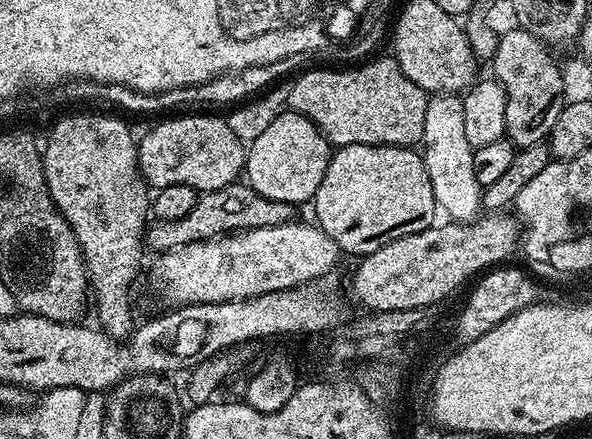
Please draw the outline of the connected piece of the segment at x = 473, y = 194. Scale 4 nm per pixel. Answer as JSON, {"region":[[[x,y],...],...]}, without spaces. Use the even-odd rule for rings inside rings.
{"region":[[[435,94],[428,99],[425,110],[425,130],[421,141],[421,155],[429,182],[433,186],[436,205],[448,212],[455,222],[470,222],[480,215],[483,208],[483,189],[473,174],[473,154],[465,138],[465,114],[463,96],[459,94]]]}

